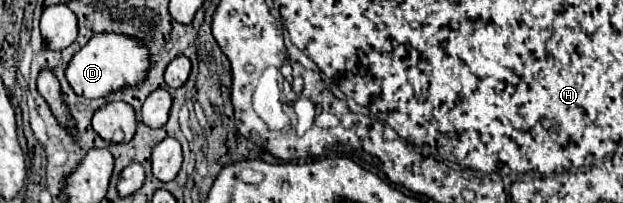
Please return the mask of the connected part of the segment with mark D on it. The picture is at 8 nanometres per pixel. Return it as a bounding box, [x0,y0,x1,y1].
[65,32,151,98]

